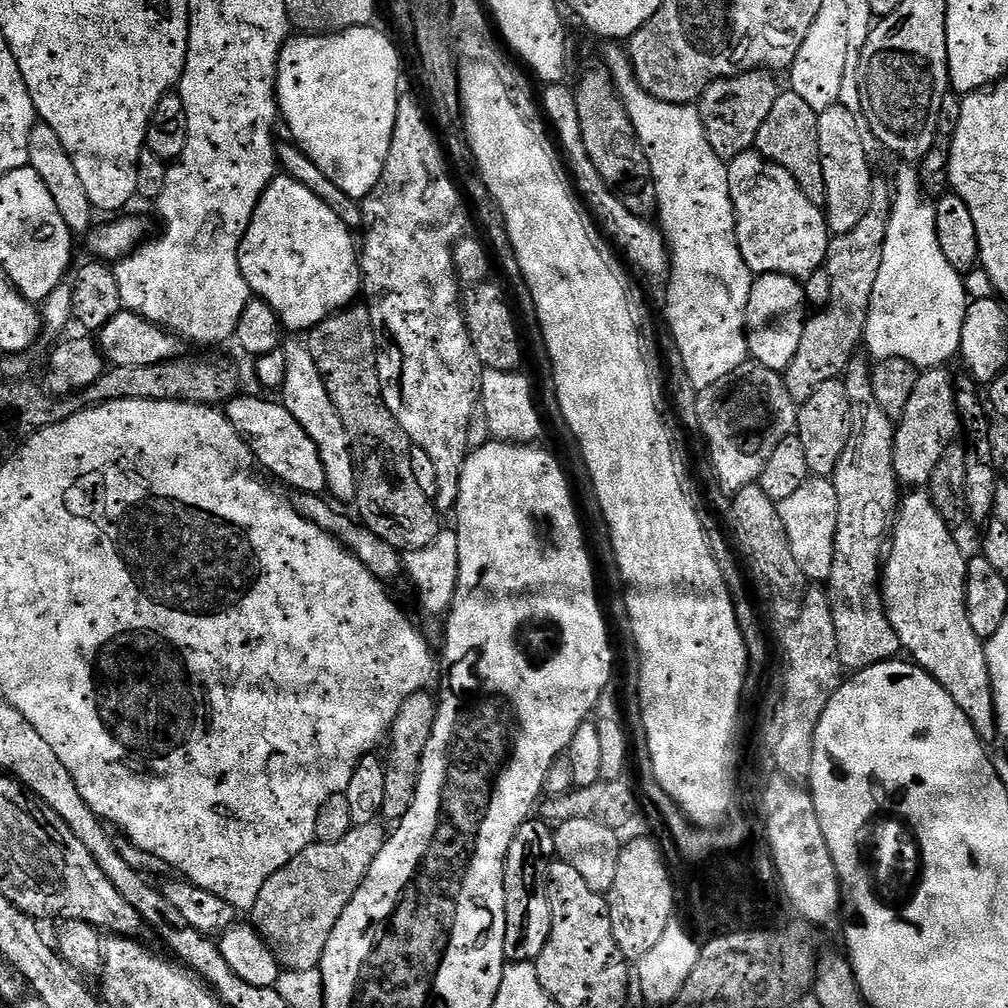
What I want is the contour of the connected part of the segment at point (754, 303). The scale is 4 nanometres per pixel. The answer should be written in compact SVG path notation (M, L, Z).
M768 274L753 279L745 331L748 333L749 355L757 363L779 373L788 368L802 340L807 304L803 285L792 276Z

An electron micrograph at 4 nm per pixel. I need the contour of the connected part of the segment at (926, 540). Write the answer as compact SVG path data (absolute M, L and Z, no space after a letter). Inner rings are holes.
M912 490L902 500L902 507L893 523L890 533L890 547L882 564L882 591L884 609L890 618L890 626L894 626L894 634L898 634L900 647L910 657L911 663L926 670L958 702L958 710L966 714L966 718L974 726L974 730L985 742L997 739L996 711L994 710L994 694L990 682L990 670L986 666L984 653L985 641L974 634L970 627L970 618L966 614L966 570L968 560L955 540L953 529L938 514L931 496L924 490Z

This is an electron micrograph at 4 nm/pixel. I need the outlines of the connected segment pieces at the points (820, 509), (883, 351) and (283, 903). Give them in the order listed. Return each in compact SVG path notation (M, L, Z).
M809 478L790 498L779 501L782 526L790 538L790 550L810 582L826 582L834 566L834 534L838 530L838 494L828 478Z
M908 162L899 166L882 267L874 282L862 344L876 362L902 358L917 370L942 368L946 360L957 359L970 295L964 289L965 277L946 262L946 254L938 246L936 206L920 184L919 171Z
M378 822L354 826L339 842L314 842L263 883L250 910L250 922L283 971L310 974L319 967L338 918L357 893L387 840L387 831L381 826Z

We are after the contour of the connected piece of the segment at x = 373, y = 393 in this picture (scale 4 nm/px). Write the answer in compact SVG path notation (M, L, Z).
M350 306L309 329L306 343L311 358L314 359L314 364L322 375L326 390L330 394L330 402L334 402L334 410L338 410L338 418L342 418L342 426L346 426L346 434L350 438L352 457L356 467L354 507L360 511L359 519L364 527L378 534L382 542L390 542L390 546L394 546L401 553L417 552L423 548L429 548L435 542L436 536L442 530L442 524L440 524L442 516L436 510L433 497L422 494L414 478L414 470L410 467L410 454L414 445L408 439L406 430L398 426L394 414L390 414L382 398L372 319L367 307L357 306Z

